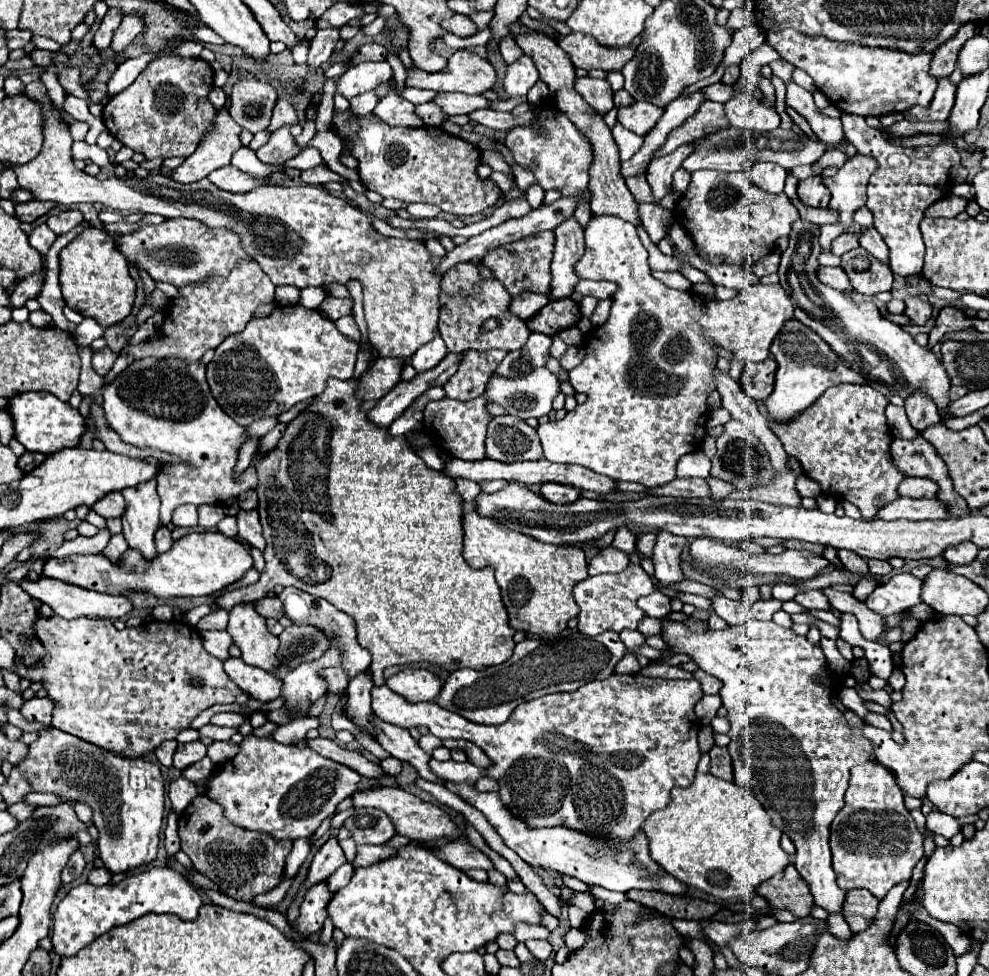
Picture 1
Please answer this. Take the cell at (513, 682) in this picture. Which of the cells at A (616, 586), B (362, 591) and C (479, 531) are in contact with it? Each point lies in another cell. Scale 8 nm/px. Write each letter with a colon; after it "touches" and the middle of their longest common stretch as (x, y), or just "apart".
A: touches (598, 634)
B: touches (486, 666)
C: touches (542, 636)

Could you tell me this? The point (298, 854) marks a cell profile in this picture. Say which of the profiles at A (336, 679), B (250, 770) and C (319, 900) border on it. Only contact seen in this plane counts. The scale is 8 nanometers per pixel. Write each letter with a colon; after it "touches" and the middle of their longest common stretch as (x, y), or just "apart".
A: apart
B: touches (301, 837)
C: apart

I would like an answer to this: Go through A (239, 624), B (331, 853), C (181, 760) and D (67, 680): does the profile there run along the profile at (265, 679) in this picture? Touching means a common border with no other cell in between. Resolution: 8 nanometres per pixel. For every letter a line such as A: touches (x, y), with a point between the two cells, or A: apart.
A: touches (259, 667)
B: apart
C: apart
D: touches (233, 680)

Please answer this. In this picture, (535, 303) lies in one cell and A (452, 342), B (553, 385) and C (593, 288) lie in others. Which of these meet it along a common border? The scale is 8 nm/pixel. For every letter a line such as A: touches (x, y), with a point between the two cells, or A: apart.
A: touches (513, 313)
B: apart
C: apart

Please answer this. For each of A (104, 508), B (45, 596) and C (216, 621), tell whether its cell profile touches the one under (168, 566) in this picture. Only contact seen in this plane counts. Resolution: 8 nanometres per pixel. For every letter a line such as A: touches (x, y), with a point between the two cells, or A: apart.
A: apart
B: touches (80, 586)
C: apart

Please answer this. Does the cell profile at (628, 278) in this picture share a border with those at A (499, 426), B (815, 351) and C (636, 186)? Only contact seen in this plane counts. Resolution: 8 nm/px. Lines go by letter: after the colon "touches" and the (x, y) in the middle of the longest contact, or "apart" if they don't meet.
A: touches (540, 442)
B: touches (779, 331)
C: apart

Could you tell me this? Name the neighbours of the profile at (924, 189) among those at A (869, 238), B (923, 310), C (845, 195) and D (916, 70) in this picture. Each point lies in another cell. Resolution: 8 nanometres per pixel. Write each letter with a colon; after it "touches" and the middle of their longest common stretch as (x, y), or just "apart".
A: touches (883, 242)
B: apart
C: touches (871, 173)
D: touches (854, 114)

